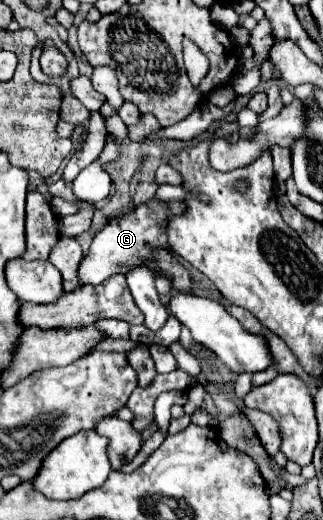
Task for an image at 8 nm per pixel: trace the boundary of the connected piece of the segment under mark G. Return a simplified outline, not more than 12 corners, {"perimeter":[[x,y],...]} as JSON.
{"perimeter":[[150,200],[100,230],[78,266],[100,284],[166,248],[184,202]]}

